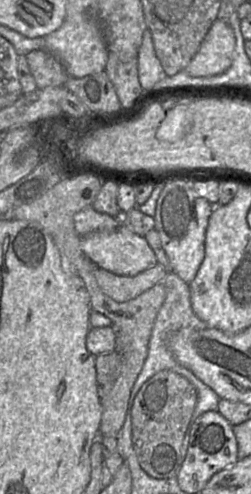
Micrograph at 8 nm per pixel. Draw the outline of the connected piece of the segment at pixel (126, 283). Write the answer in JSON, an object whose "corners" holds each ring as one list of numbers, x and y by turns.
{"corners":[[156,264,135,276,121,276,94,265,94,276,105,294,118,302,131,300,155,284,167,274,164,266]]}

